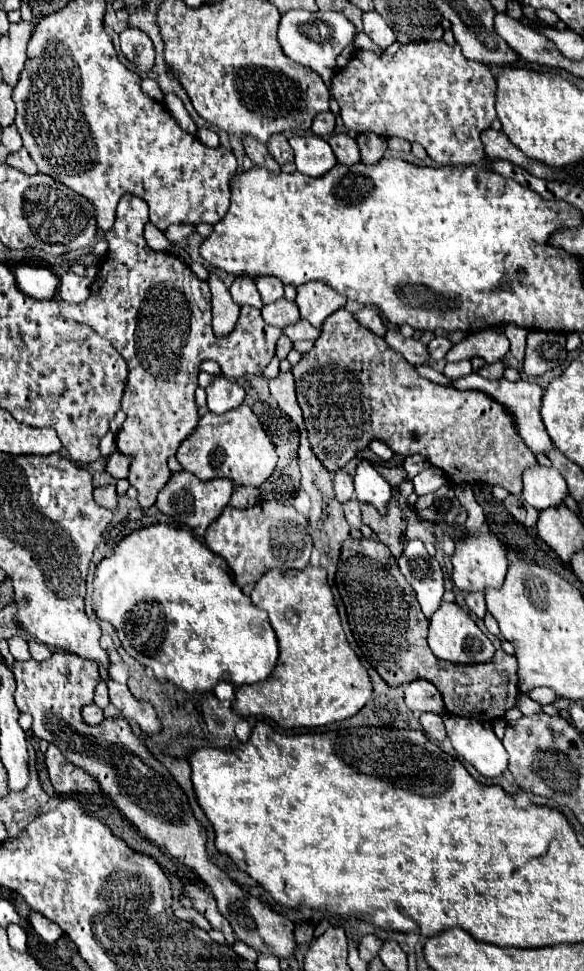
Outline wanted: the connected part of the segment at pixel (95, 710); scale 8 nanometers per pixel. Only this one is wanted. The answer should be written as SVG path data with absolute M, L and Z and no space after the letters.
M93 702L93 704L83 706L81 716L83 716L83 720L85 720L89 726L97 726L97 724L103 720L103 710Z

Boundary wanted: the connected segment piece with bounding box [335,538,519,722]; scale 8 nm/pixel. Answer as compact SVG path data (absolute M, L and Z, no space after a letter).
M371 538L345 540L341 544L335 584L357 646L387 684L399 686L411 682L411 678L425 678L441 692L447 712L479 722L491 722L515 706L519 692L515 656L497 650L487 664L451 664L431 654L427 644L429 620L421 612L415 590L411 590L399 572L397 560L383 542Z

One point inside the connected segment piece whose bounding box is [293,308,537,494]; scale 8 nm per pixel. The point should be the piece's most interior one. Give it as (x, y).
(353, 389)

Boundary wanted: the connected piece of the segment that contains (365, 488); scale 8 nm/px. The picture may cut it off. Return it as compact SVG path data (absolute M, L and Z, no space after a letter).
M365 460L359 462L359 466L357 466L357 474L355 474L355 498L359 502L375 506L381 516L387 516L387 504L391 500L391 486Z

